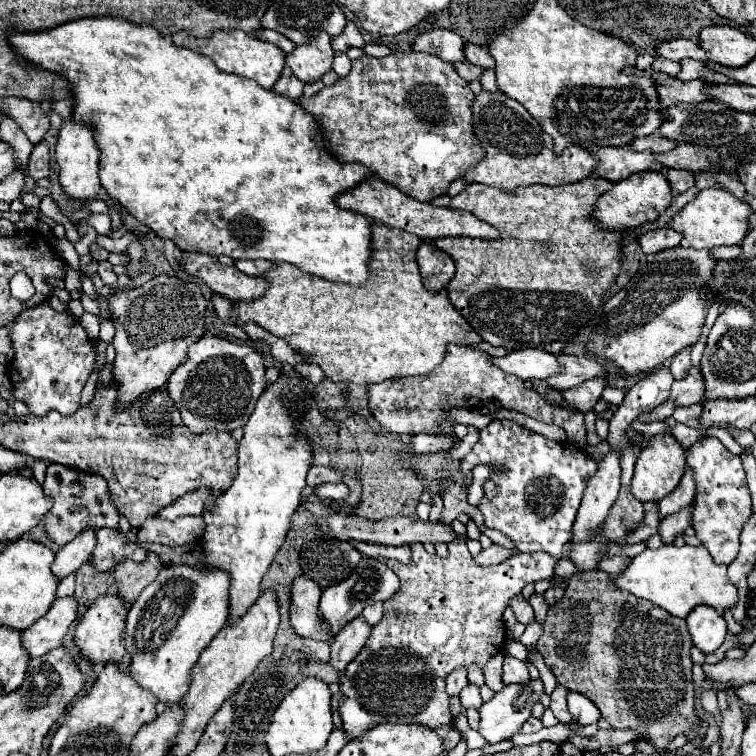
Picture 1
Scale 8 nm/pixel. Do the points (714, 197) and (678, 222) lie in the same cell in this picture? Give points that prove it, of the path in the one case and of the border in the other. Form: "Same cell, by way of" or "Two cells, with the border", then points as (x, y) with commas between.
Same cell, by way of (701, 215)

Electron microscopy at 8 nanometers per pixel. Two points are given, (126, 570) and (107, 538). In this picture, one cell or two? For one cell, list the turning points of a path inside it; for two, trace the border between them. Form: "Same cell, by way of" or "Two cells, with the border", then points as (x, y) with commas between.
Two cells, with the border (114, 570), (115, 567), (126, 558), (129, 558), (130, 560), (135, 560), (136, 562), (141, 562), (146, 557), (147, 551)

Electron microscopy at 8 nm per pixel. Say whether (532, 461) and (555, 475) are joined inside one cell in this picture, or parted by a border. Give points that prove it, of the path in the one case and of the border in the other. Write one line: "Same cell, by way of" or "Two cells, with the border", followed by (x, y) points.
Same cell, by way of (550, 461)

